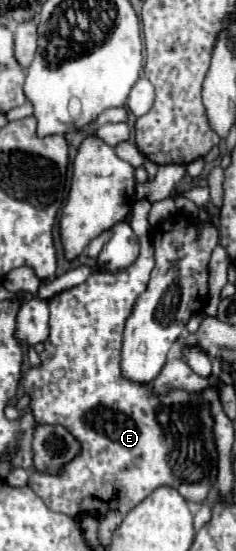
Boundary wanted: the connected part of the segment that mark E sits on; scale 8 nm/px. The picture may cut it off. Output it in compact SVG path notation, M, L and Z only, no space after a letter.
M145 235L145 241L141 237L141 255L137 257L137 261L133 265L129 265L129 267L125 267L121 271L113 271L113 273L111 271L91 273L91 277L85 283L81 283L77 287L71 287L71 289L65 289L59 295L51 297L49 299L49 339L45 341L45 351L39 355L41 357L41 365L39 367L29 367L29 371L23 377L23 391L31 397L29 407L31 407L33 415L35 415L35 421L39 425L41 423L63 425L81 443L81 455L77 455L77 459L69 461L57 475L49 475L49 473L41 473L37 469L31 469L29 483L27 483L43 499L43 503L51 511L65 513L71 519L75 519L75 517L79 517L83 513L101 519L101 517L107 515L107 511L121 511L121 515L127 515L135 505L139 505L147 495L151 495L157 487L163 487L163 485L175 487L187 501L201 503L207 497L207 493L211 491L211 485L215 485L215 481L217 481L217 447L213 443L213 413L209 411L211 403L207 401L207 397L201 391L189 393L189 391L183 391L183 389L171 389L165 395L155 395L151 383L133 383L133 381L125 379L123 373L121 373L121 337L123 337L123 327L125 327L125 321L127 321L129 313L133 311L135 299L147 287L145 283L149 281L153 265L155 265L153 247L151 247L151 241L149 241L149 235Z

